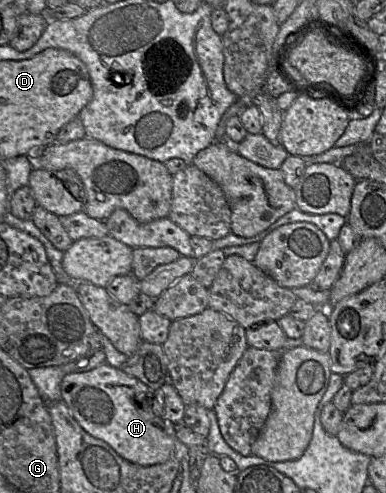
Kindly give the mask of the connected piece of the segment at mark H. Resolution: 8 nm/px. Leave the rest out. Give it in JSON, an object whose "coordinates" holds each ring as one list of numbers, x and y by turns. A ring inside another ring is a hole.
{"coordinates":[[106,362,87,372,65,374,61,382,61,398,69,408,73,417,80,424,80,426,93,437,105,441,118,453,118,455,120,455,125,460,142,466,150,466,150,465,165,463,170,458,176,456,179,450,182,449,182,445,178,442,175,435,175,427,176,427,175,424,169,420,164,419,163,417,157,416,153,412,153,409,152,409,153,399,154,399,153,392,154,391,151,391,151,389,147,385,142,383,137,378,126,374,121,369,115,368,107,364],[139,393,146,394,147,396,145,397,145,399,148,397,147,400,145,400,144,406,140,406,140,407,137,405,137,402,136,402,136,395]]}

